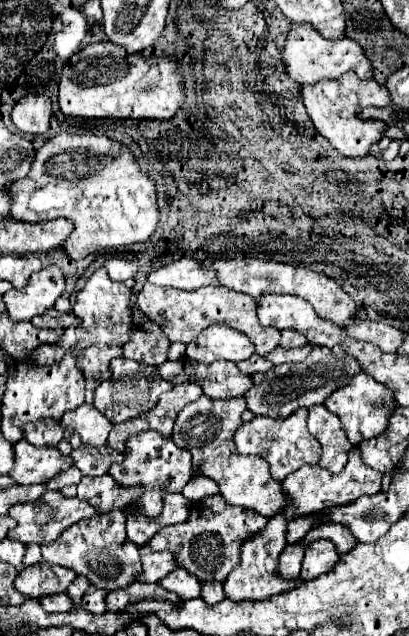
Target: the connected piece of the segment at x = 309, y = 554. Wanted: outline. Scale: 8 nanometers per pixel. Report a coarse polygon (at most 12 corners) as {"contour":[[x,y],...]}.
{"contour":[[328,540],[308,544],[300,578],[330,572],[340,554]]}

